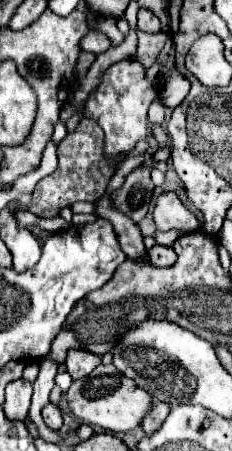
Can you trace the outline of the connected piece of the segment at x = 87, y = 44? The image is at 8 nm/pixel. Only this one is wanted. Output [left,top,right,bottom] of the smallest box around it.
[80,30,110,54]

